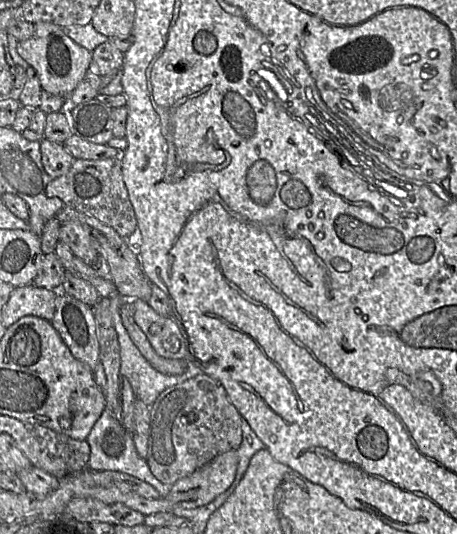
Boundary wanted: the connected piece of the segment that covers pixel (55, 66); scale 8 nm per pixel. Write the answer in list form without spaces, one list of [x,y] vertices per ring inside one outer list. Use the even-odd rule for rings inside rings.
[[[51,22],[34,24],[32,36],[17,44],[18,54],[36,71],[43,91],[53,95],[68,97],[84,78],[92,63],[92,52],[75,43],[64,32],[61,26]]]

